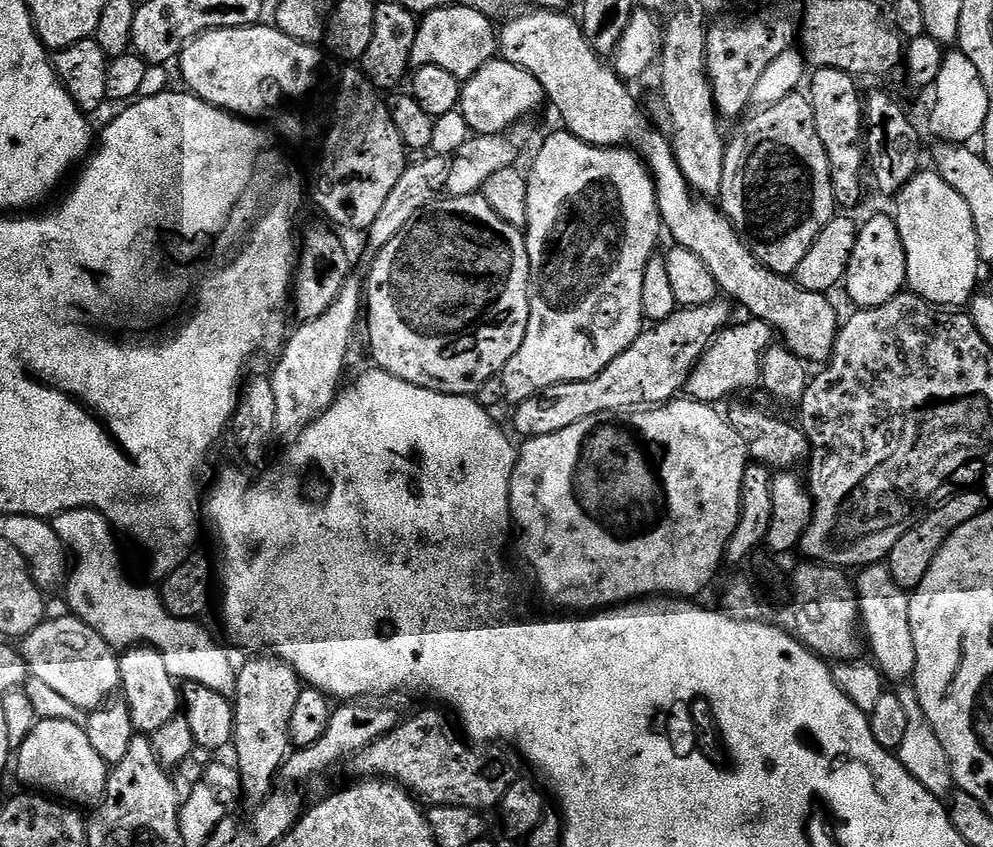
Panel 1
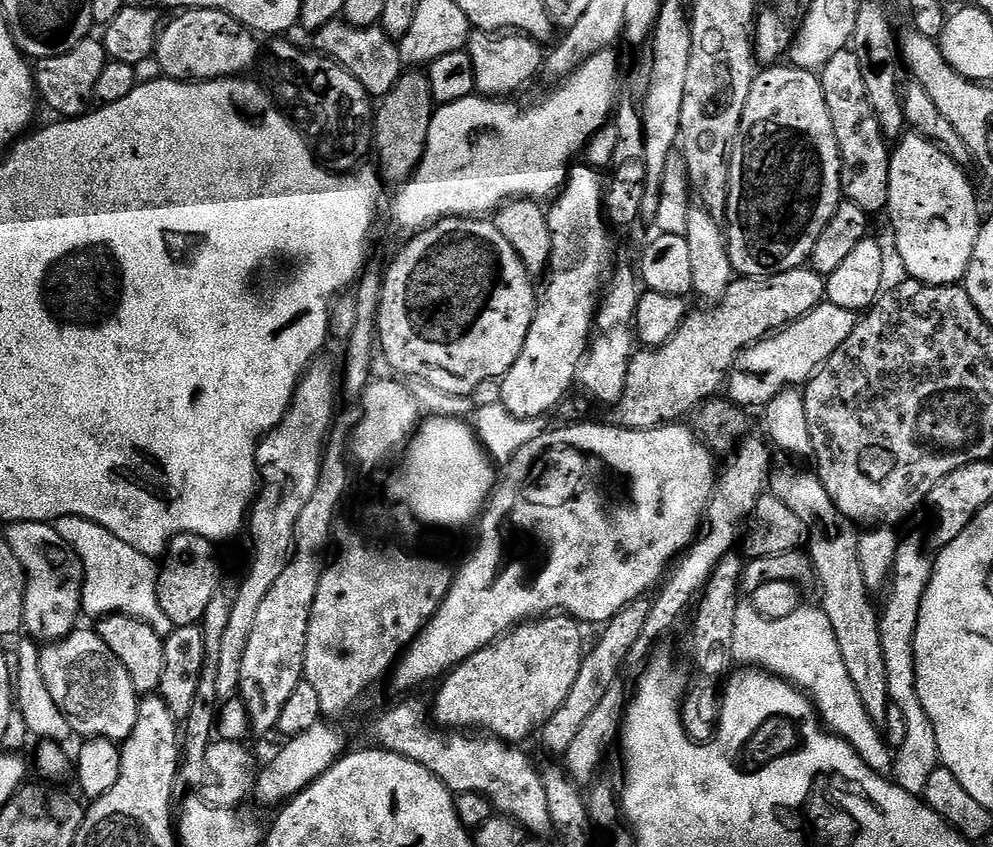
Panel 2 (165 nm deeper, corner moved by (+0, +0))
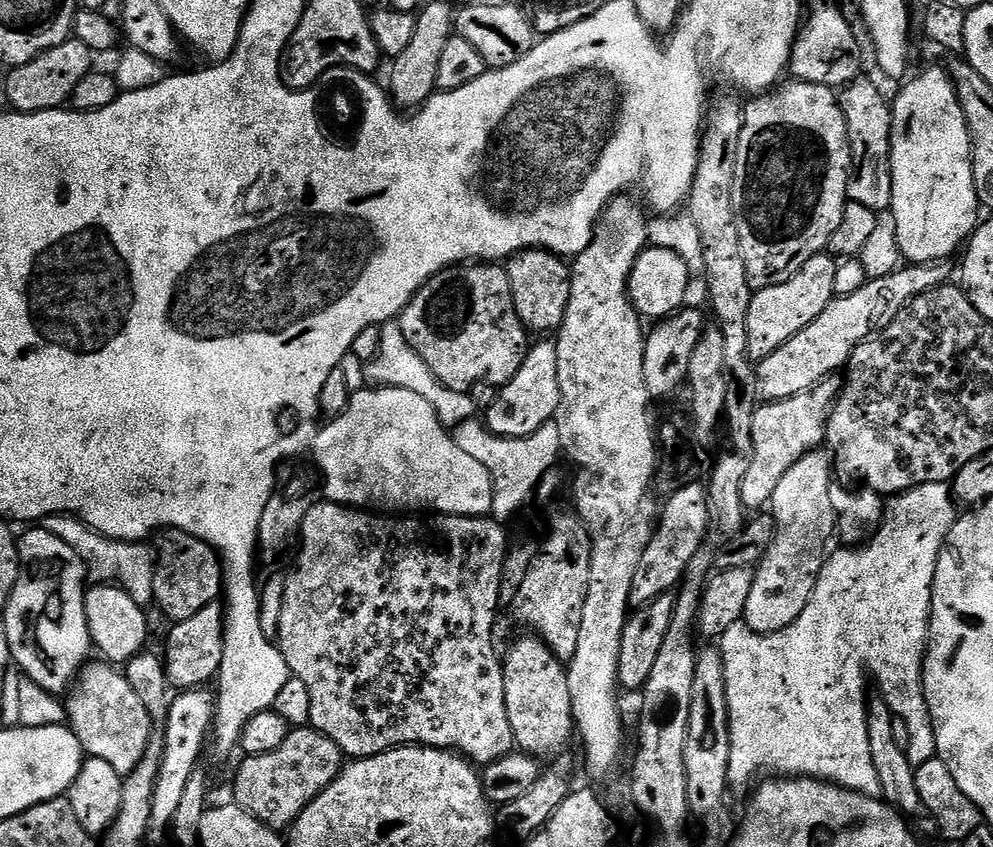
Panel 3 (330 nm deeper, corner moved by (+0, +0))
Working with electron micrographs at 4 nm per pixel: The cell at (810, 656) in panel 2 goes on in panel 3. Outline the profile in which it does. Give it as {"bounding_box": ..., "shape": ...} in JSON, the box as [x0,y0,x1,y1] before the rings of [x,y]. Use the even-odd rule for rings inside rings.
{"bounding_box":[718,483,958,797],"shape":[[[947,483],[923,484],[917,488],[911,488],[908,492],[901,492],[891,501],[884,523],[872,535],[871,540],[859,546],[841,547],[841,552],[833,551],[825,559],[824,568],[820,571],[814,594],[810,598],[810,602],[806,602],[806,610],[802,610],[802,614],[798,614],[798,618],[794,622],[790,622],[790,626],[777,632],[771,632],[769,636],[763,636],[750,630],[748,624],[741,622],[730,626],[730,630],[726,630],[718,637],[720,657],[726,670],[726,706],[728,707],[728,729],[730,730],[728,783],[733,789],[744,788],[748,783],[751,785],[753,781],[765,774],[775,774],[780,778],[827,780],[829,784],[836,784],[840,788],[849,788],[852,792],[879,797],[878,770],[874,770],[874,758],[870,758],[870,734],[866,734],[868,705],[866,695],[864,696],[864,683],[868,680],[868,672],[876,679],[876,684],[880,687],[877,688],[879,695],[884,697],[893,716],[902,718],[902,722],[906,722],[906,726],[910,730],[906,751],[913,766],[937,759],[936,735],[928,703],[924,697],[924,656],[928,652],[928,627],[932,621],[932,583],[938,566],[940,550],[944,546],[944,537],[950,534],[950,530],[956,525],[958,519],[958,511],[956,512],[955,507],[957,508],[954,503],[953,489]]]}

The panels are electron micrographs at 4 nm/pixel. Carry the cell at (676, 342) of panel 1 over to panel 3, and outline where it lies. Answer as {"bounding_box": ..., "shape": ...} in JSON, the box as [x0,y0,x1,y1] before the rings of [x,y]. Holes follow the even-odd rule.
{"bounding_box":[748,254,837,362],"shape":[[[821,254],[810,258],[810,262],[806,262],[798,274],[786,278],[786,282],[753,291],[748,318],[748,349],[754,362],[770,358],[774,350],[786,346],[794,334],[806,330],[806,326],[810,326],[810,322],[814,322],[814,318],[818,318],[818,314],[822,314],[822,310],[826,310],[826,306],[836,299],[834,278],[837,265],[833,257]]]}

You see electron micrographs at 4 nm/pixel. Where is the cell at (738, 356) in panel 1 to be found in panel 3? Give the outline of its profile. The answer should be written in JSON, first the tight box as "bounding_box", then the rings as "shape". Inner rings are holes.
{"bounding_box":[755,262,948,402],"shape":[[[944,262],[908,264],[890,273],[888,277],[869,279],[856,293],[837,296],[830,302],[830,306],[826,306],[826,310],[822,310],[822,314],[818,314],[818,318],[814,318],[814,322],[810,322],[810,326],[806,326],[806,330],[794,334],[786,346],[774,350],[770,358],[755,365],[759,399],[771,402],[794,398],[794,394],[808,392],[827,376],[839,373],[858,345],[894,323],[900,311],[914,297],[947,285],[948,266]]]}

